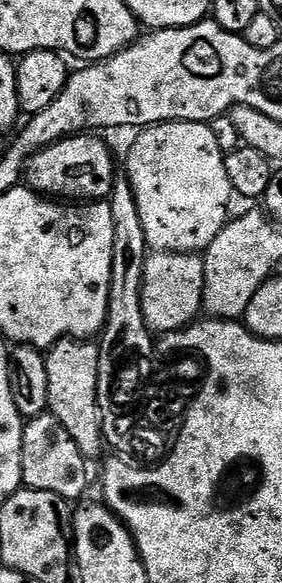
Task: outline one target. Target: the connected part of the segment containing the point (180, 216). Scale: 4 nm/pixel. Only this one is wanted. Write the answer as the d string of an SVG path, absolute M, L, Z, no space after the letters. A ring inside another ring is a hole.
M156 123L153 127L144 128L138 135L141 136L129 147L129 160L126 161L125 167L129 170L127 178L135 195L135 205L139 207L139 221L143 221L143 237L147 237L147 245L150 252L170 251L171 253L183 253L184 255L195 255L205 252L211 245L211 241L215 241L215 237L219 237L219 233L225 228L226 223L229 222L231 218L229 202L235 199L231 177L227 177L225 155L215 141L215 133L212 126L208 123Z

